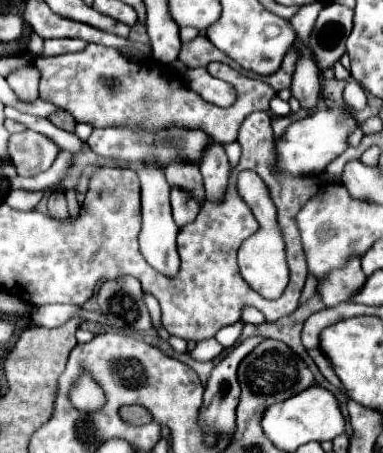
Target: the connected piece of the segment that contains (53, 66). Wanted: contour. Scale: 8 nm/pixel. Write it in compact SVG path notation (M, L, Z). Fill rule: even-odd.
M88 45L78 53L36 57L34 65L40 71L40 99L50 99L54 105L72 113L76 121L92 123L94 127L150 127L150 131L156 131L158 127L202 129L214 141L224 143L231 168L238 164L241 156L236 135L242 121L252 111L268 111L270 99L276 95L276 91L262 81L240 75L224 63L210 63L210 75L218 79L236 79L236 103L220 109L190 91L182 79L174 75L168 77L170 71L166 67L156 65L154 61L128 61L116 49L102 45Z

